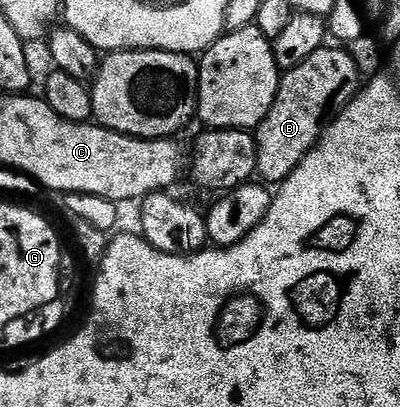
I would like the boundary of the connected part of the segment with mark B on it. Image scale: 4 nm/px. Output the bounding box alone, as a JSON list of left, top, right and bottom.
[253,47,361,182]

